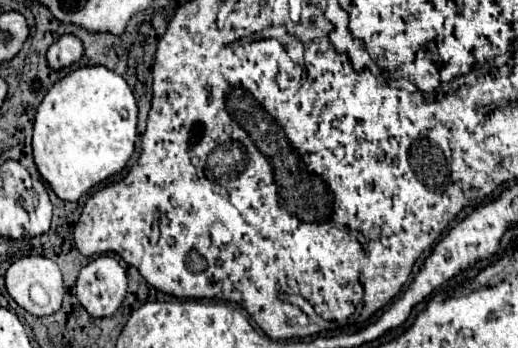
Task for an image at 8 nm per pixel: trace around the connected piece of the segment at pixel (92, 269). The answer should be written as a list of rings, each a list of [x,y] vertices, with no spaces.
[[[101,255],[79,273],[77,299],[91,317],[111,317],[127,293],[127,273],[115,257]]]

